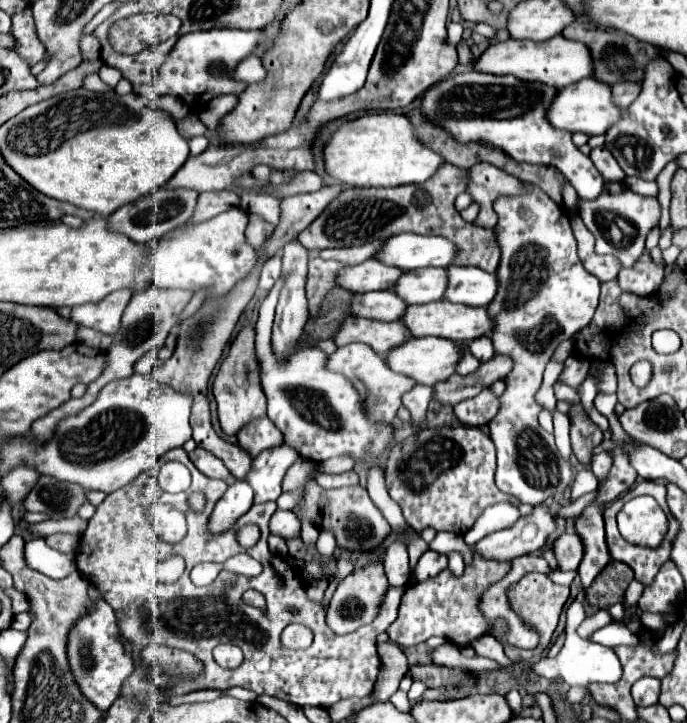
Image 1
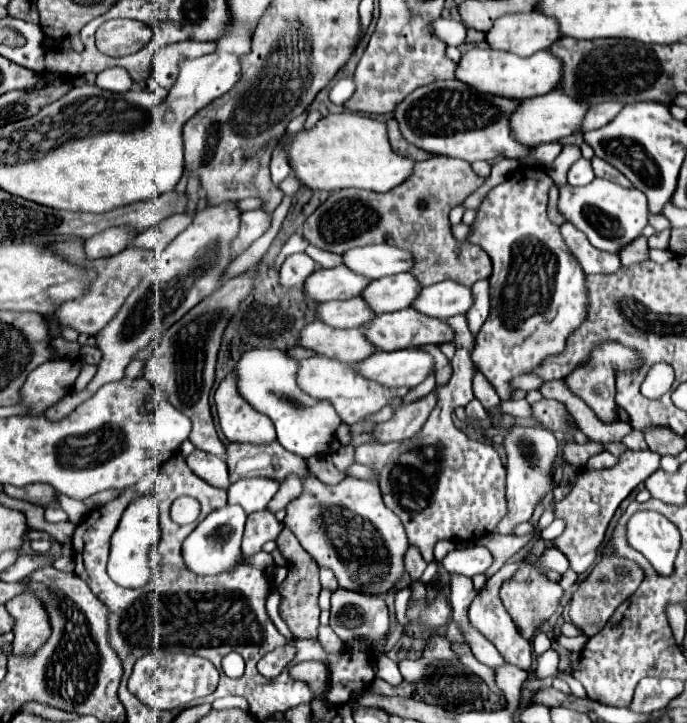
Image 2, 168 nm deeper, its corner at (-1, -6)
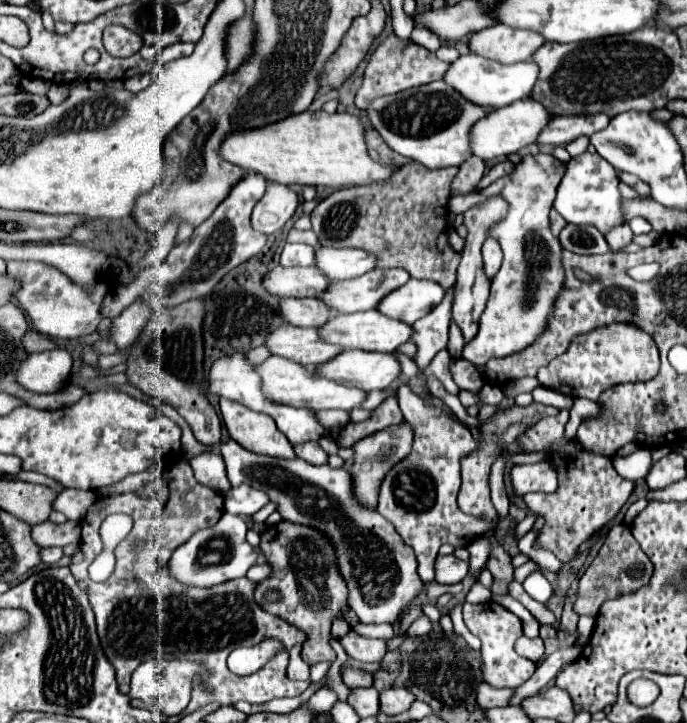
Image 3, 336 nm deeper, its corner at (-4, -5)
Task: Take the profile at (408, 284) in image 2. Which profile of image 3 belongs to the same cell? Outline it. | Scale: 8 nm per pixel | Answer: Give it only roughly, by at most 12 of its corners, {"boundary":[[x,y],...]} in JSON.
{"boundary":[[374,268],[316,294],[336,312],[362,312],[408,282],[402,268]]}

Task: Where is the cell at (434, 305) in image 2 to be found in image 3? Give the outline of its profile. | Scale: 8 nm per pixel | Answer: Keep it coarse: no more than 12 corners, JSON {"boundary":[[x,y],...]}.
{"boundary":[[408,280],[376,310],[414,324],[442,298],[444,288]]}

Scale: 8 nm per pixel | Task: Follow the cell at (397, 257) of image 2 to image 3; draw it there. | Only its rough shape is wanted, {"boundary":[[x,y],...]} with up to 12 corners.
{"boundary":[[318,248],[316,268],[330,280],[356,278],[374,268],[356,248]]}

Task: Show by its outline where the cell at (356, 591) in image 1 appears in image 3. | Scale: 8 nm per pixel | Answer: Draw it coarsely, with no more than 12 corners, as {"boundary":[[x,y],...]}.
{"boundary":[[348,632],[340,640],[346,654],[358,662],[380,662],[384,640]]}

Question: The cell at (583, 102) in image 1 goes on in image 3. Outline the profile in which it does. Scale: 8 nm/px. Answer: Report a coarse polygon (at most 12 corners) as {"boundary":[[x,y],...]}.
{"boundary":[[524,98],[470,130],[472,154],[494,160],[534,144],[552,118]]}

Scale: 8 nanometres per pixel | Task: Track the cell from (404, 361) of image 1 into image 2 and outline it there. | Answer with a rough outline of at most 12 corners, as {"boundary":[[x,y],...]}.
{"boundary":[[423,349],[377,351],[359,363],[361,375],[415,387],[435,373]]}

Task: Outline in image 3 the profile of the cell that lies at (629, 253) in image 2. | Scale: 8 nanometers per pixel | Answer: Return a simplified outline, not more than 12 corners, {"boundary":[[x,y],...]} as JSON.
{"boundary":[[628,222],[606,232],[612,250],[632,242]]}

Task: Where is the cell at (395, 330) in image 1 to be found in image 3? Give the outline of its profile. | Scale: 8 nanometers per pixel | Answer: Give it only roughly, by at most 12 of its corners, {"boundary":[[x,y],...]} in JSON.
{"boundary":[[288,324],[270,332],[270,354],[322,366],[342,352],[314,328]]}

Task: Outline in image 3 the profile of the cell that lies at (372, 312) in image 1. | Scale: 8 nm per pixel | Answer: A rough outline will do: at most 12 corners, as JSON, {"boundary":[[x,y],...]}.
{"boundary":[[282,298],[286,324],[318,328],[336,312],[316,298]]}

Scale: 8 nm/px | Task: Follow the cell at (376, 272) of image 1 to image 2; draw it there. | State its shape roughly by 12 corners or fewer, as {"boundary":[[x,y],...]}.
{"boundary":[[349,267],[315,271],[305,291],[317,301],[351,299],[371,283]]}

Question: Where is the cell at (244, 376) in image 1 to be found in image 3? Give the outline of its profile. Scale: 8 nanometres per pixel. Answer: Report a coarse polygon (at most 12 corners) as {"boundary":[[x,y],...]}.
{"boundary":[[220,400],[230,438],[274,458],[296,458],[270,416]]}

